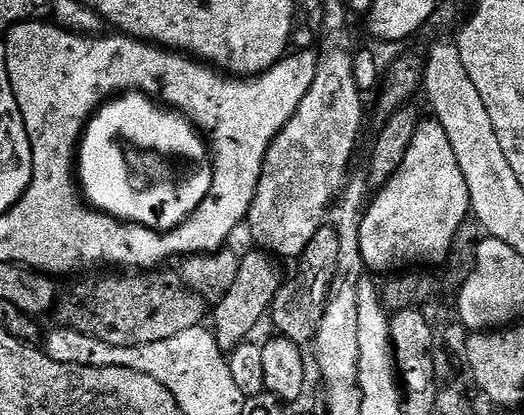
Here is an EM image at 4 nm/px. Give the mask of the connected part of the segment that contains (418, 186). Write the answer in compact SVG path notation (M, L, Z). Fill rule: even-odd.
M428 117L420 122L418 125L418 133L414 133L414 141L410 141L410 150L406 153L406 161L402 161L402 169L398 169L398 173L394 173L394 177L390 182L385 185L385 187L379 188L375 192L374 198L369 202L365 212L364 212L364 220L362 221L362 225L360 226L360 248L362 249L362 261L364 262L365 268L369 272L372 271L396 271L392 273L400 273L405 269L420 269L423 263L440 263L443 264L445 260L447 260L448 256L452 254L452 250L454 248L454 244L457 242L456 234L460 231L460 226L464 223L464 218L469 218L470 215L470 193L466 189L466 177L462 177L462 169L458 166L458 157L454 157L454 145L450 145L450 137L446 137L446 129L442 129L442 125L436 122L435 118Z

